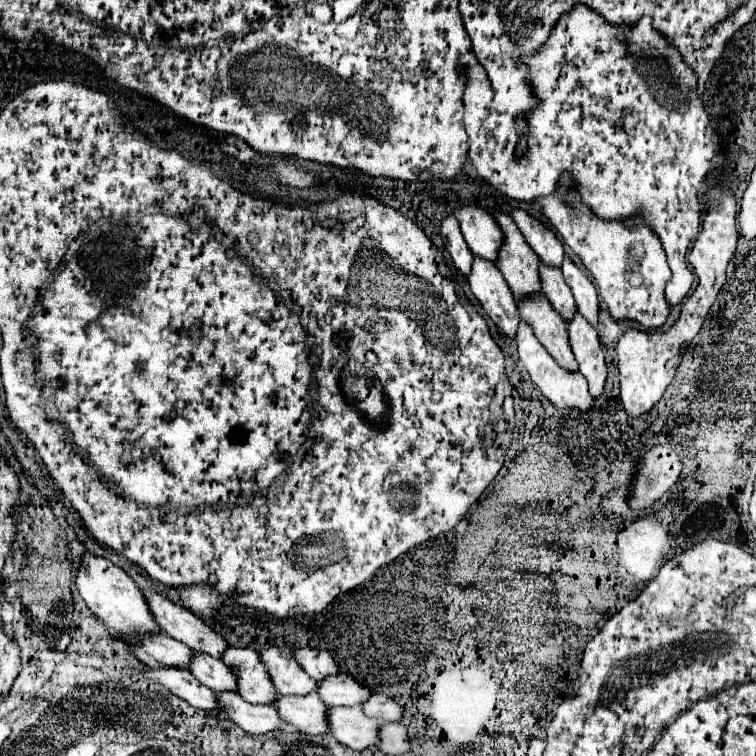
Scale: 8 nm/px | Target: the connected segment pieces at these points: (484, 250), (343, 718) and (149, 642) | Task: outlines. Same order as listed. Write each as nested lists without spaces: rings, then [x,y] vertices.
[[[475,205],[459,207],[455,211],[455,217],[461,225],[463,239],[469,245],[471,253],[495,263],[499,257],[499,249],[505,241],[505,235],[495,217]]]
[[[357,705],[357,707],[331,707],[329,709],[331,735],[351,749],[361,751],[361,749],[377,745],[381,727],[383,727],[381,721],[369,719],[363,713],[361,705]]]
[[[151,635],[143,641],[141,647],[167,667],[189,669],[189,663],[193,659],[193,651],[185,643],[171,639],[169,635]]]

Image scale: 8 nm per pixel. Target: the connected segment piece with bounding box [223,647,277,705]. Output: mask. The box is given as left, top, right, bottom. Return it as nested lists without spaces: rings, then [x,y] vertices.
[[[229,647],[223,655],[223,663],[233,667],[239,677],[239,695],[253,705],[271,705],[277,699],[277,691],[269,679],[269,671],[253,649]]]

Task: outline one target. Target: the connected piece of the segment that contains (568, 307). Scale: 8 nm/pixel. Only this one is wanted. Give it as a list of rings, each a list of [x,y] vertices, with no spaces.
[[[541,267],[541,285],[543,285],[543,295],[549,299],[553,309],[563,317],[565,323],[569,323],[575,317],[575,299],[573,293],[569,291],[561,269],[557,267]]]

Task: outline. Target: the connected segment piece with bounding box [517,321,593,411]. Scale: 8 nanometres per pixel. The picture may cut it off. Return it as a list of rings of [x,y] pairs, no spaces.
[[[521,321],[519,325],[519,331],[517,331],[517,349],[519,349],[519,359],[523,361],[531,381],[541,389],[541,393],[557,407],[557,409],[563,409],[563,407],[573,407],[573,409],[579,409],[579,411],[589,411],[593,409],[593,397],[589,395],[587,391],[587,381],[581,373],[571,373],[571,371],[565,371],[561,367],[557,367],[557,363],[553,361],[553,357],[545,351],[545,347],[541,347],[541,343],[537,341],[537,337],[533,335],[533,329],[529,323]]]

